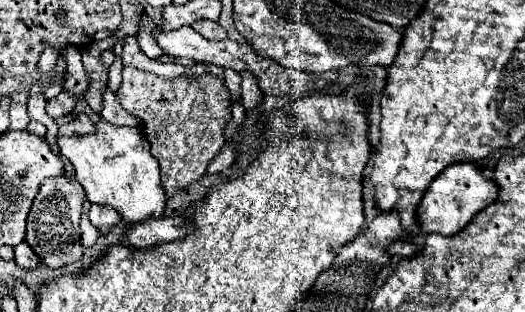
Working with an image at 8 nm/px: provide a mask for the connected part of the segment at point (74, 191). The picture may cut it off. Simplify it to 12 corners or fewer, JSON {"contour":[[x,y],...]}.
{"contour":[[66,172],[42,182],[26,242],[60,268],[82,256],[86,194]]}

